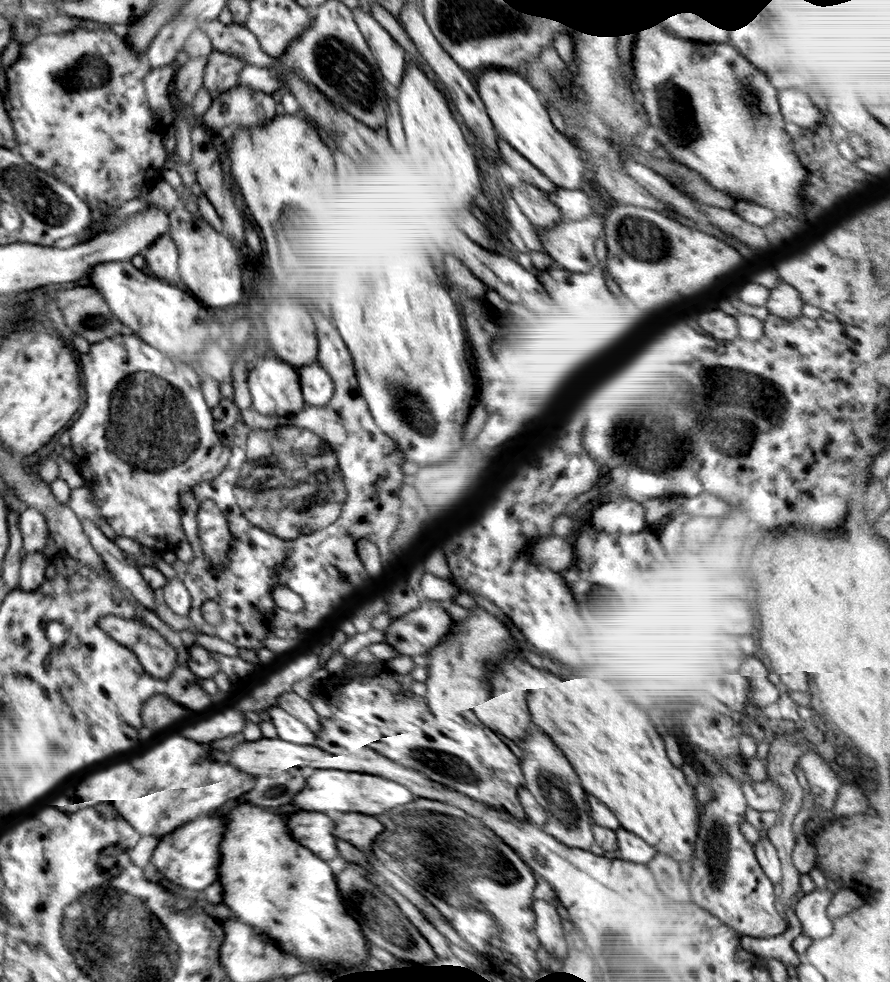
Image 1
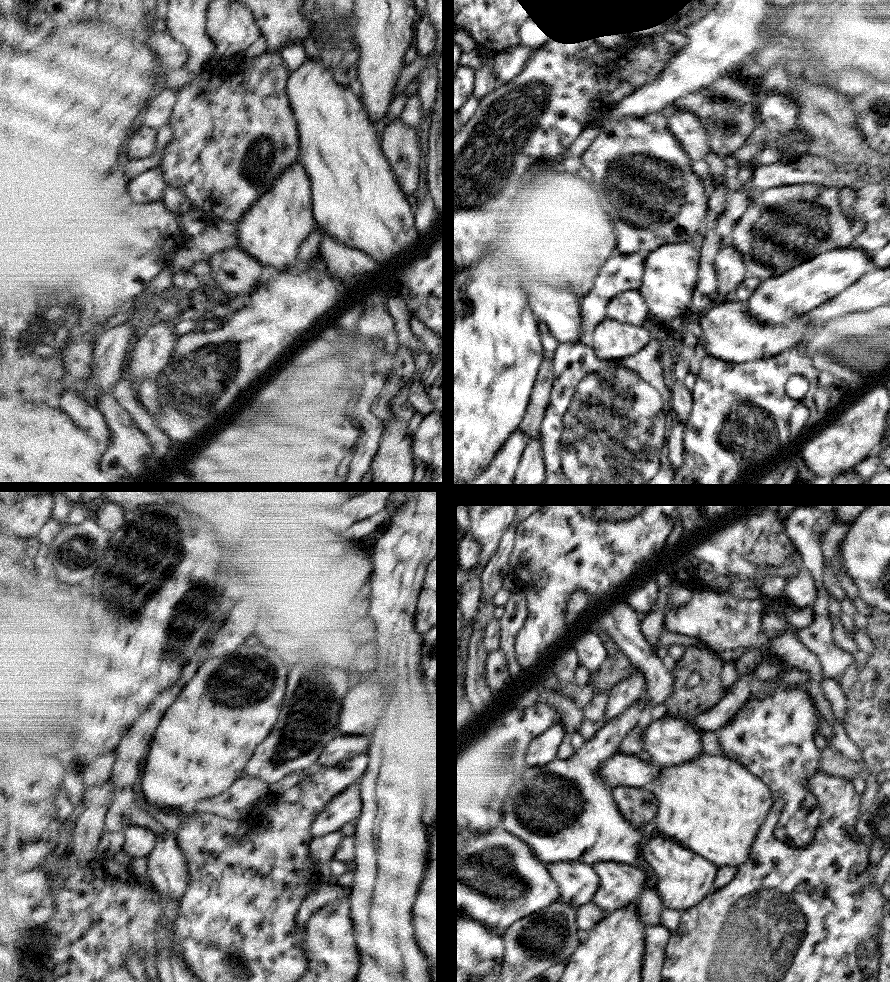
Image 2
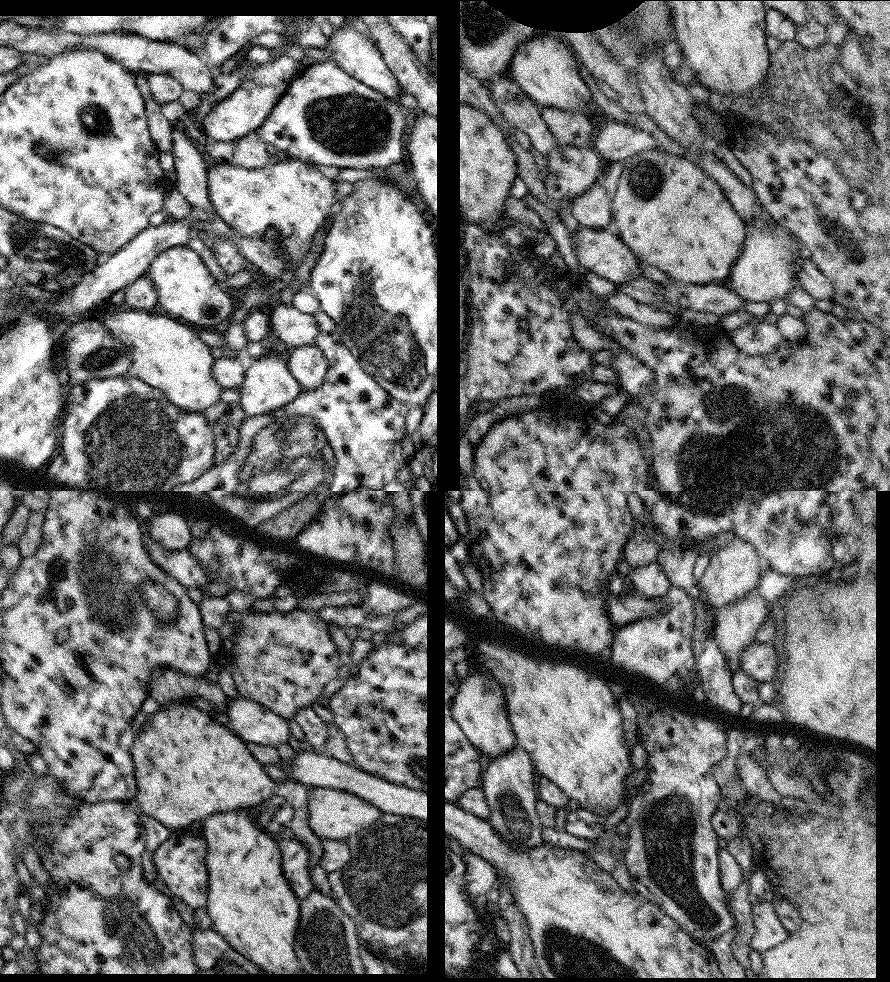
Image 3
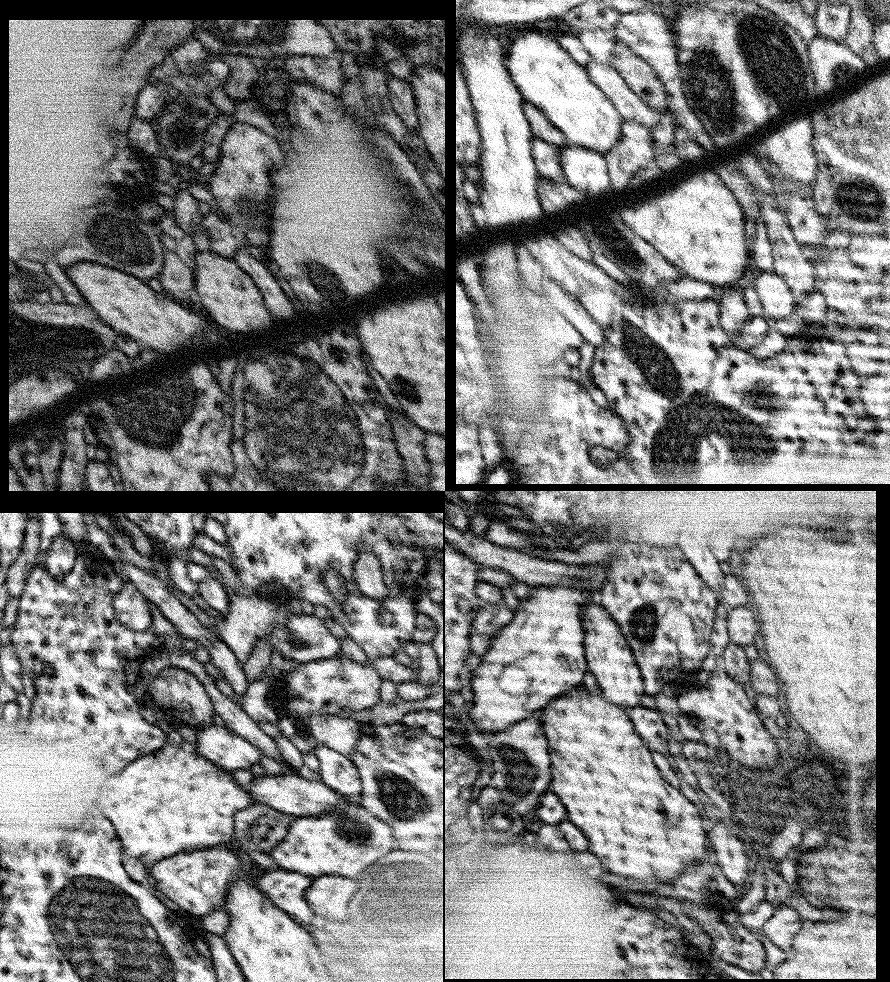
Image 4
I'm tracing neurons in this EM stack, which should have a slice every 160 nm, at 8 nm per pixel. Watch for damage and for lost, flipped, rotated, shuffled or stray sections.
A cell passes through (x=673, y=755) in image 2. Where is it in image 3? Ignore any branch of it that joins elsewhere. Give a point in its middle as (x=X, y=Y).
(x=252, y=723)

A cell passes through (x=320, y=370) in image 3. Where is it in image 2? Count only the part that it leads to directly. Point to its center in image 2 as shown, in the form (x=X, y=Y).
(x=560, y=311)

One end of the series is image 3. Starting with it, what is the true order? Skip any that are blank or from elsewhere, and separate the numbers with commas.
3, 1, 4, 2

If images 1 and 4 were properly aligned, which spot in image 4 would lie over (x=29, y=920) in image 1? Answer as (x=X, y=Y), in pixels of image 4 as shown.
(x=22, y=908)

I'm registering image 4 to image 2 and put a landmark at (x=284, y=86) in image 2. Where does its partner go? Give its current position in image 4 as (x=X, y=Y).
(x=614, y=574)

